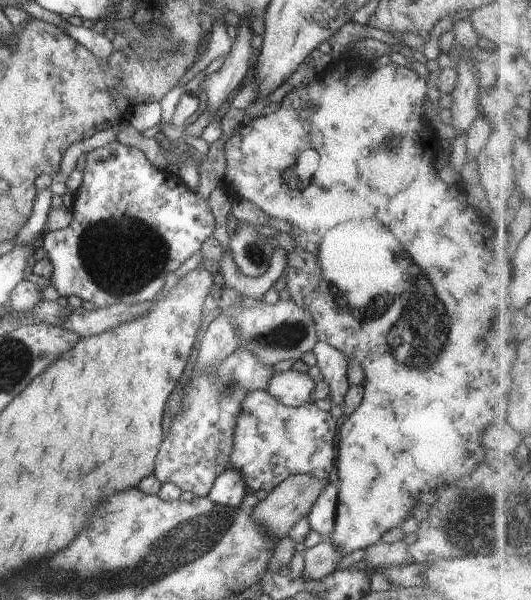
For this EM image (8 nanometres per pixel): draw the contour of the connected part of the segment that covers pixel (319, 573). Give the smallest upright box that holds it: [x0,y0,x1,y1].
[300,538,342,580]

